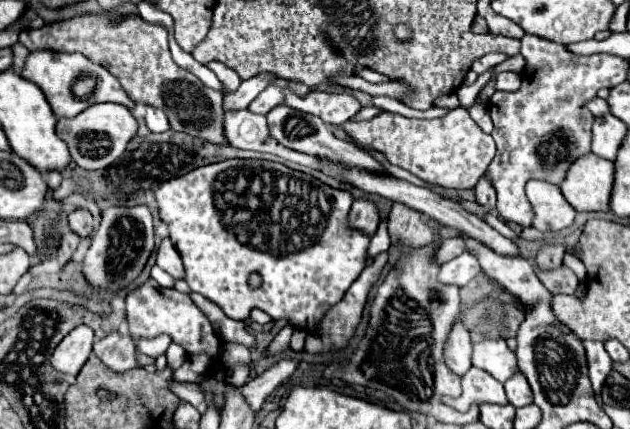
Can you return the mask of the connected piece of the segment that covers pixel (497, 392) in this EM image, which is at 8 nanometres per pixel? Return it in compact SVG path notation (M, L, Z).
M471 368L463 378L463 396L453 400L453 406L461 412L467 412L473 402L477 404L505 404L507 396L503 390L503 384L497 382L489 372Z

